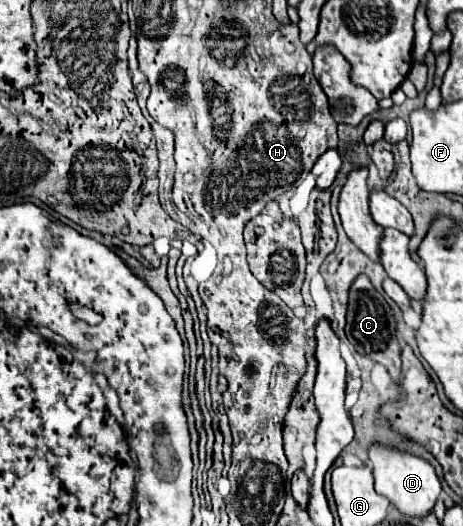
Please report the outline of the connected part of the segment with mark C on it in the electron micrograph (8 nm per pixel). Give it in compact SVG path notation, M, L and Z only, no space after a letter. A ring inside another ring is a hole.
M364 275L356 277L356 281L352 281L352 289L348 291L348 313L344 331L348 341L360 355L376 363L382 363L388 369L394 383L400 379L400 345L396 341L396 321L392 309L388 307L384 295L378 293L372 281L368 281L368 277Z

